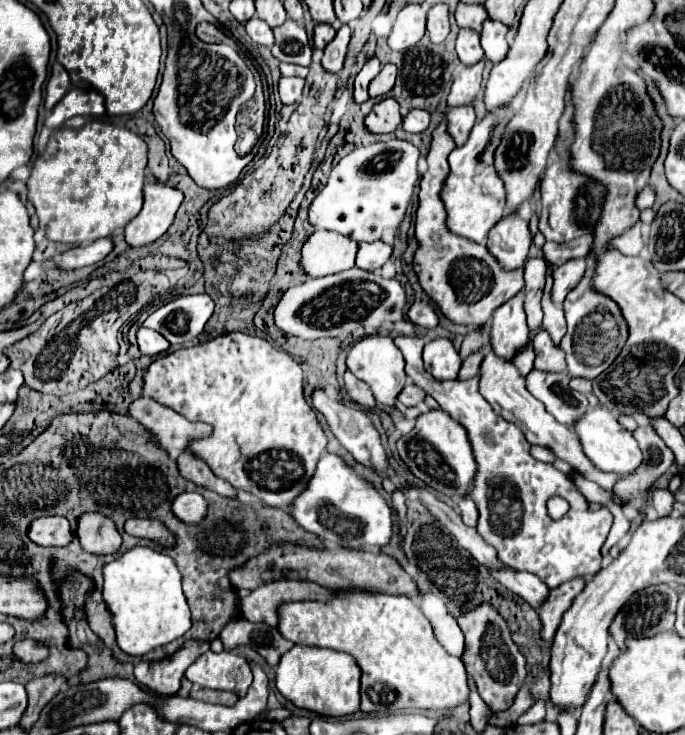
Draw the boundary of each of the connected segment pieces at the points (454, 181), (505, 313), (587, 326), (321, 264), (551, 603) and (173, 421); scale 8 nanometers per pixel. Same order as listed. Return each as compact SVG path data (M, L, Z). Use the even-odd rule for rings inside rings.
M506 106L502 110L494 110L492 114L486 114L480 124L474 126L470 132L470 138L464 146L456 148L448 156L450 174L442 188L442 202L446 206L446 226L450 232L468 238L472 242L482 244L488 236L488 230L502 220L504 216L504 200L506 192L502 186L502 180L498 178L492 162L492 154L504 134L506 122L514 116L514 106Z
M516 294L510 302L500 306L494 312L494 318L490 322L490 348L500 358L512 360L522 346L526 346L528 340L528 324L524 314L524 294Z
M590 270L584 274L584 278L578 282L578 286L566 296L564 312L566 312L568 332L562 338L560 348L566 354L568 374L592 380L598 374L602 374L620 354L620 350L628 338L626 320L622 318L622 312L614 300L610 300L598 292L592 292Z
M316 230L302 246L302 266L312 278L354 268L358 242L330 230Z
M574 578L564 582L562 586L550 590L550 594L546 596L546 600L542 602L542 606L538 606L538 618L542 622L542 638L546 638L546 642L550 644L554 638L554 632L560 624L562 614L568 610L568 606L572 604L574 596L578 592L582 592L584 588L584 578Z
M138 398L130 406L130 416L140 420L148 430L152 430L164 450L178 448L184 450L190 438L208 436L212 430L208 424L194 424L176 414L174 410L160 406L152 398Z

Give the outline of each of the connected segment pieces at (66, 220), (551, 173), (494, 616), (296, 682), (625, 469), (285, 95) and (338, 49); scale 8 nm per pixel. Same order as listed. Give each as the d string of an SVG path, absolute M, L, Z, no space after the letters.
M88 122L82 128L66 128L62 126L50 140L46 150L36 158L34 166L32 166L32 174L28 178L28 200L32 202L32 206L36 208L36 216L40 220L40 228L46 232L46 238L52 242L60 242L60 244L70 244L70 246L84 246L90 244L98 238L106 238L112 236L116 228L124 228L140 210L142 210L142 182L144 182L144 168L146 168L146 142L142 138L138 138L136 134L132 134L126 128L118 128L112 124L104 124L104 122Z
M566 132L560 142L556 144L558 160L544 172L540 182L540 194L542 194L542 210L538 214L538 228L544 234L546 240L554 242L570 242L574 238L580 238L582 234L590 234L594 224L598 222L598 214L602 212L602 186L588 180L586 176L574 174L568 166L568 142L572 138L572 132Z
M482 604L476 610L460 616L458 626L462 628L466 638L462 662L468 676L474 678L478 694L492 712L508 710L516 698L516 692L520 690L520 684L526 678L526 660L512 642L506 620L490 604Z
M294 646L276 666L276 688L298 708L322 716L344 716L360 708L360 666L354 656L330 648Z
M594 408L594 410L586 412L574 424L574 430L578 432L578 436L582 440L584 454L590 458L590 462L596 468L600 468L604 472L616 472L620 476L630 476L642 464L642 452L638 450L638 444L636 444L634 436L624 426L620 426L620 422L616 420L616 416L610 410Z
M280 78L278 82L278 92L280 92L280 100L282 104L294 104L300 100L304 88L304 80L302 78Z
M338 26L336 38L324 48L324 54L322 54L322 66L326 72L338 74L342 70L344 58L348 52L348 44L350 44L350 36L352 32L348 26Z

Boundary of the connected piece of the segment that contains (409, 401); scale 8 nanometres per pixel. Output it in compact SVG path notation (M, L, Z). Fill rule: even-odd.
M406 384L404 390L400 392L398 400L400 400L404 406L420 406L420 404L424 402L424 396L426 396L426 394L424 394L418 386L414 386L414 384Z

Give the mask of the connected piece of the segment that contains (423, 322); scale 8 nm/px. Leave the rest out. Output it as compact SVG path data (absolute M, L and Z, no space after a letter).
M420 300L420 302L414 302L408 310L408 318L416 324L416 326L422 326L422 328L436 328L438 324L438 316L436 316L436 310L430 306L430 302L426 300Z

